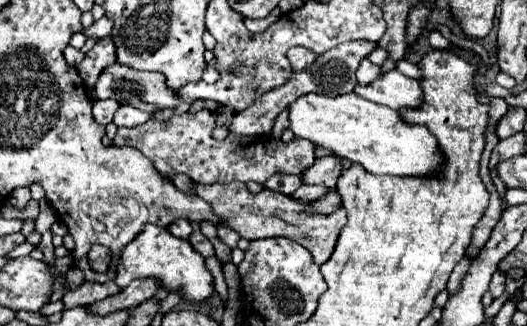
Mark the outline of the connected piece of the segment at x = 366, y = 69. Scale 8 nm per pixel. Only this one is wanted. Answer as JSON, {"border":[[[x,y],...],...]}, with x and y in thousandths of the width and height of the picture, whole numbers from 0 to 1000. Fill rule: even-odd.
{"border":[[[691,181],[676,218],[676,236],[679,236],[679,255],[683,261],[702,261],[713,236],[721,230],[721,206],[717,199],[706,199],[698,181]]]}

